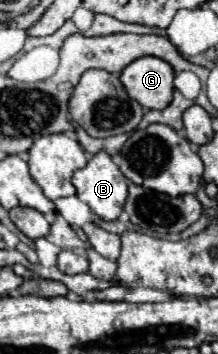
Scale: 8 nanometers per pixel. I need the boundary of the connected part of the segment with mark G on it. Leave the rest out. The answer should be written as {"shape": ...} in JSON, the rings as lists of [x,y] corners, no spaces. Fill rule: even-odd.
{"shape":[[[142,56],[122,70],[120,80],[128,96],[144,108],[162,110],[172,102],[174,70],[166,60]]]}

